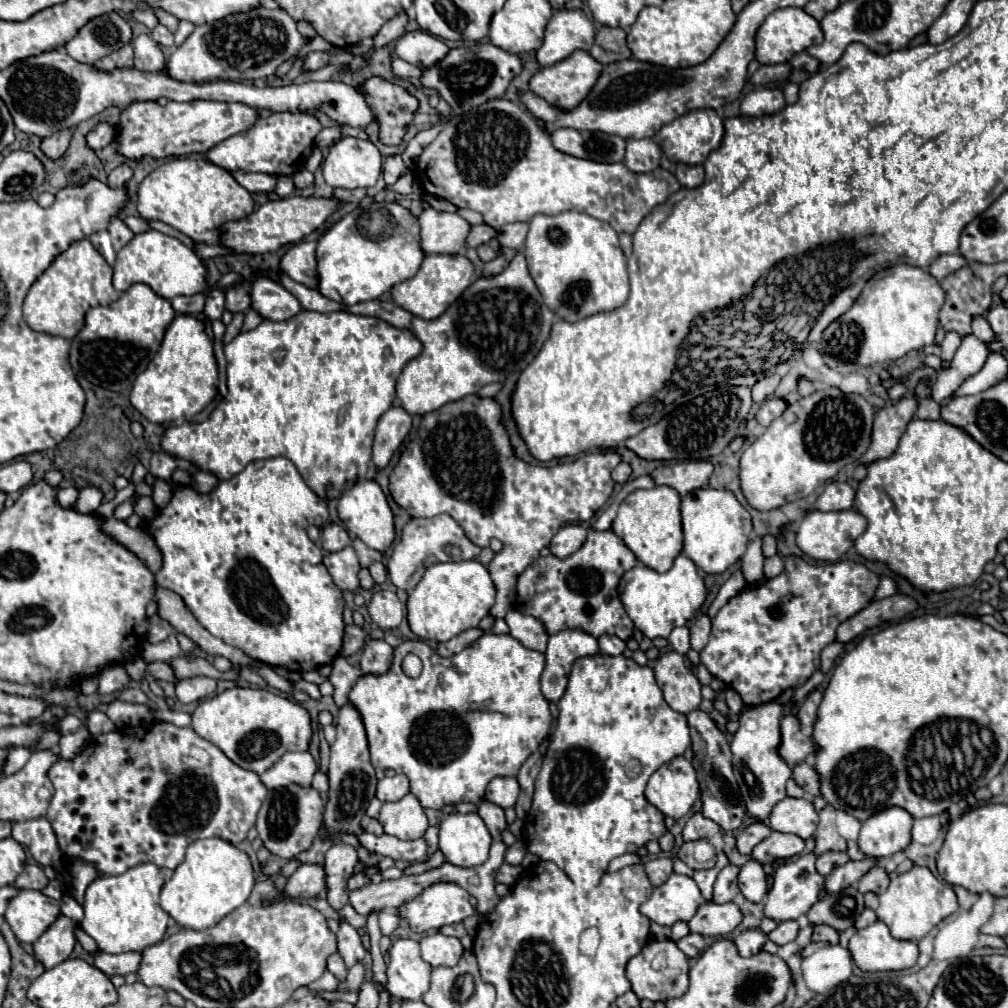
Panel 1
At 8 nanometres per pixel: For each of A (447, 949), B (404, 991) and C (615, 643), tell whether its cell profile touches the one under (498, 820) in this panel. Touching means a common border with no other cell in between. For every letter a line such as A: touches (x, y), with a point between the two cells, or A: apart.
A: apart
B: apart
C: apart

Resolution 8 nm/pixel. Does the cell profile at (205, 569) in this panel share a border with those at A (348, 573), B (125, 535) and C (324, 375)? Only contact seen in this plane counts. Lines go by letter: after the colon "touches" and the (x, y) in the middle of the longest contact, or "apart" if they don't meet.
A: touches (330, 574)
B: touches (157, 546)
C: touches (291, 462)

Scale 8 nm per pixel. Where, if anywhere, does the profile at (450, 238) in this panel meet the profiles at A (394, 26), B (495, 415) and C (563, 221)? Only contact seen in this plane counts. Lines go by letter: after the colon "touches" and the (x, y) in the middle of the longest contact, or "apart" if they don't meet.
A: apart
B: apart
C: apart

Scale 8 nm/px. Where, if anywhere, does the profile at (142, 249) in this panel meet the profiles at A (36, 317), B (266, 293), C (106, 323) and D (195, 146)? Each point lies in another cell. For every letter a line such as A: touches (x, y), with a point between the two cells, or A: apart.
A: touches (112, 282)
B: apart
C: touches (150, 287)
D: apart

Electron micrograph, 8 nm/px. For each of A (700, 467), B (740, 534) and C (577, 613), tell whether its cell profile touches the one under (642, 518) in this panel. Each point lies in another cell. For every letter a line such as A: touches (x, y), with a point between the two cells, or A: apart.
A: touches (669, 486)
B: touches (683, 534)
C: touches (625, 544)

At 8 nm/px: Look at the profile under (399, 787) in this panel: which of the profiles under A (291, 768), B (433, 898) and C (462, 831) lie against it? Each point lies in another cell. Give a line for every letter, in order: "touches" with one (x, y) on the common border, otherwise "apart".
A: apart
B: apart
C: apart

